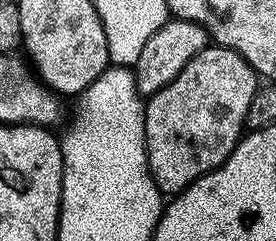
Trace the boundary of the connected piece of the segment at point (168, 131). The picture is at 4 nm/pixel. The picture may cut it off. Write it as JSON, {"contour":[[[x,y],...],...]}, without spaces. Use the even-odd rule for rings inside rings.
{"contour":[[[209,45],[188,62],[162,89],[147,96],[144,104],[146,157],[154,185],[165,197],[175,197],[206,173],[215,171],[230,157],[230,153],[245,134],[246,109],[258,86],[258,76],[252,66],[229,47]]]}

